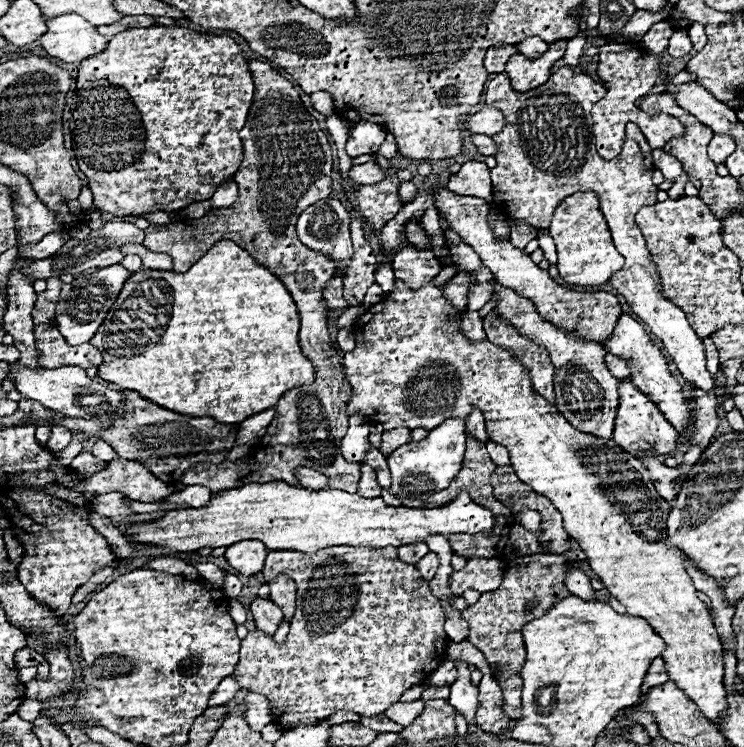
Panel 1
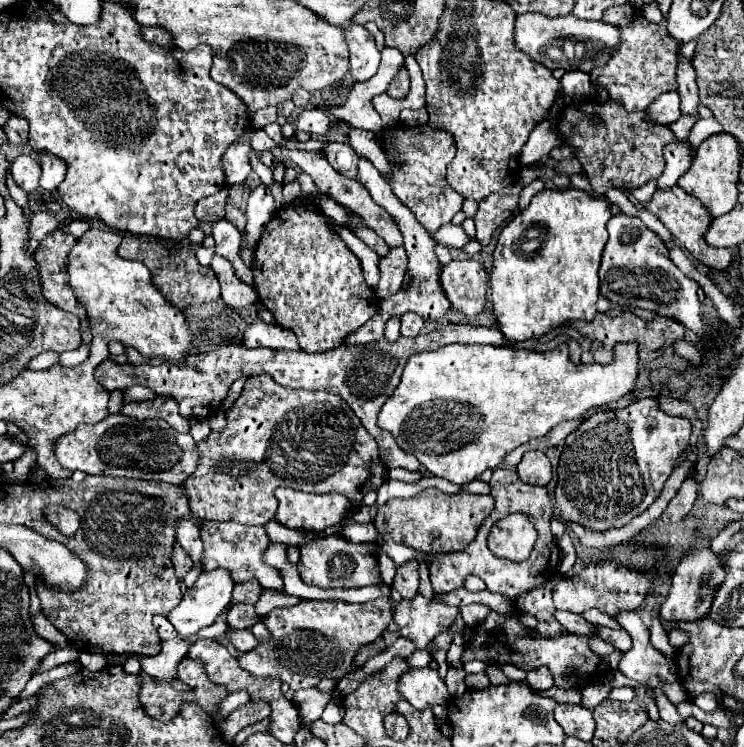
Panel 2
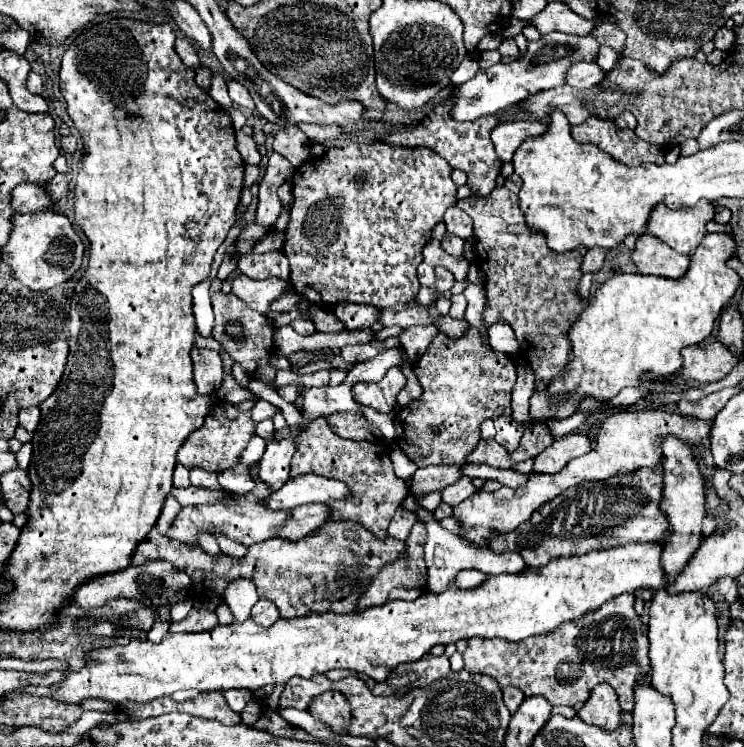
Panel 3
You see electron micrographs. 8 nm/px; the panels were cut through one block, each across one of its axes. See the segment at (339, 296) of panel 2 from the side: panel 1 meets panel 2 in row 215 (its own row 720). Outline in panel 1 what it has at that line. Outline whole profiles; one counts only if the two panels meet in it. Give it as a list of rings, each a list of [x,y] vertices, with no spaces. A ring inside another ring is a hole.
[[[344,548],[344,552],[314,552],[314,554],[304,554],[304,552],[288,552],[288,550],[270,550],[266,556],[266,564],[262,570],[262,576],[266,582],[272,582],[276,576],[288,576],[290,580],[296,582],[296,594],[298,594],[298,608],[294,618],[290,620],[290,634],[286,644],[276,644],[272,636],[264,636],[260,630],[250,632],[242,640],[242,650],[240,650],[240,662],[236,664],[236,672],[232,674],[236,682],[256,694],[262,694],[270,700],[272,704],[272,720],[278,724],[282,730],[292,730],[300,724],[320,724],[324,722],[332,712],[336,710],[352,710],[360,716],[376,716],[382,714],[388,706],[400,702],[400,696],[412,688],[418,686],[422,680],[426,680],[432,670],[436,670],[444,662],[444,652],[448,644],[448,636],[444,632],[444,610],[440,598],[436,598],[428,586],[428,582],[420,576],[418,568],[404,564],[396,556],[396,548]]]

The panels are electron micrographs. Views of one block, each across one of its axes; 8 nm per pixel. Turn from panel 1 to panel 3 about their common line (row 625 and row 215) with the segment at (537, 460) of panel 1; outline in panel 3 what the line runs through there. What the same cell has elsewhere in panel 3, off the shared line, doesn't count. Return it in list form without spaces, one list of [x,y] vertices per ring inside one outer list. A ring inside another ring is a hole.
[[[700,200],[692,208],[672,210],[664,204],[656,204],[650,212],[646,230],[656,236],[660,242],[668,244],[680,254],[690,254],[696,250],[700,240],[706,234],[706,222],[714,218],[714,204]]]

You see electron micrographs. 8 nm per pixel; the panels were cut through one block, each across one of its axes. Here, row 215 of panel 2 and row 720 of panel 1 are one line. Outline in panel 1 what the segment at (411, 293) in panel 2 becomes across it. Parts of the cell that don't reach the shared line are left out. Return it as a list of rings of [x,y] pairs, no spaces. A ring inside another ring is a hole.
[[[416,700],[416,702],[410,702],[410,704],[398,702],[398,704],[392,704],[392,708],[388,708],[388,710],[384,712],[384,716],[390,718],[392,722],[400,724],[400,726],[408,726],[408,724],[412,724],[412,720],[414,720],[422,710],[424,710],[424,702],[422,702],[422,700]]]

